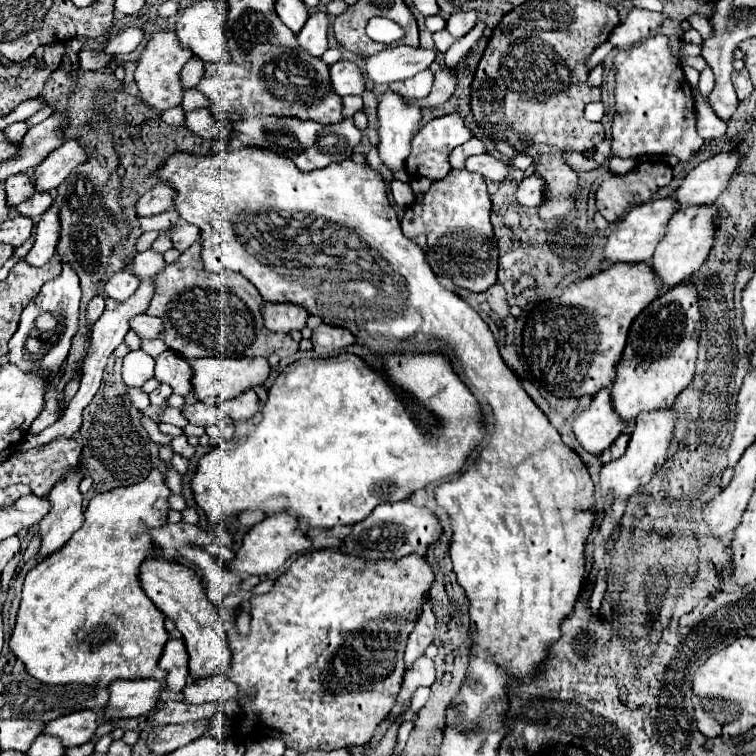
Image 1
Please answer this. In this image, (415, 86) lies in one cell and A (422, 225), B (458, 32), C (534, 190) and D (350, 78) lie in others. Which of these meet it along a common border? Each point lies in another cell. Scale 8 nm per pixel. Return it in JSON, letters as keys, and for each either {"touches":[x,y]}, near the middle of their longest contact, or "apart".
{"A":"apart","B":"apart","C":"apart","D":"apart"}

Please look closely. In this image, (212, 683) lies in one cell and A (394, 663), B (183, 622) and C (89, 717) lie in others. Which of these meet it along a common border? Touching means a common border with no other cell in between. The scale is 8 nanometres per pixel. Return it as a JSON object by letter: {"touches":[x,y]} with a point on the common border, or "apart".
{"A":{"touches":[234,683]},"B":{"touches":[208,676]},"C":"apart"}

